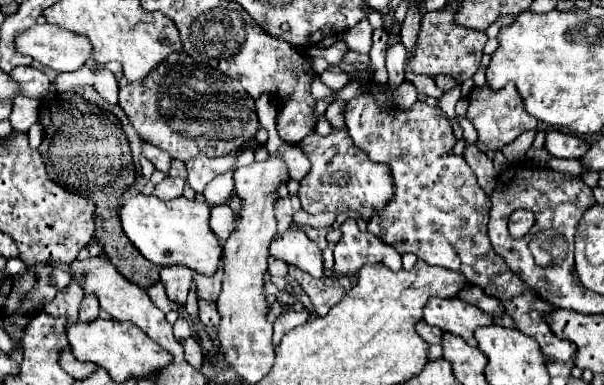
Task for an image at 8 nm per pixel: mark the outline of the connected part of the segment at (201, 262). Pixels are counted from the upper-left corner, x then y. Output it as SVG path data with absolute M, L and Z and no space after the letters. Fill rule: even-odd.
M133 194L119 210L123 230L135 248L157 266L183 264L203 276L213 276L223 256L221 242L209 228L211 208L201 200L187 200L183 196L163 202L159 198Z

